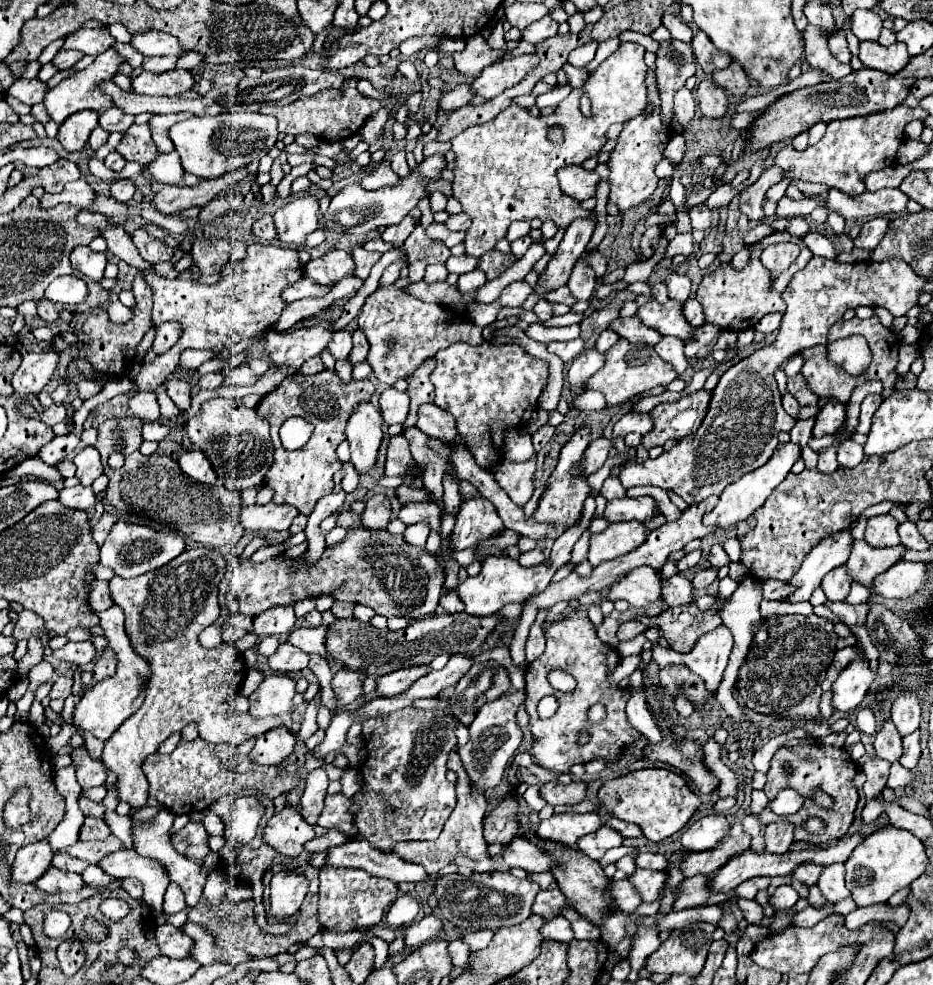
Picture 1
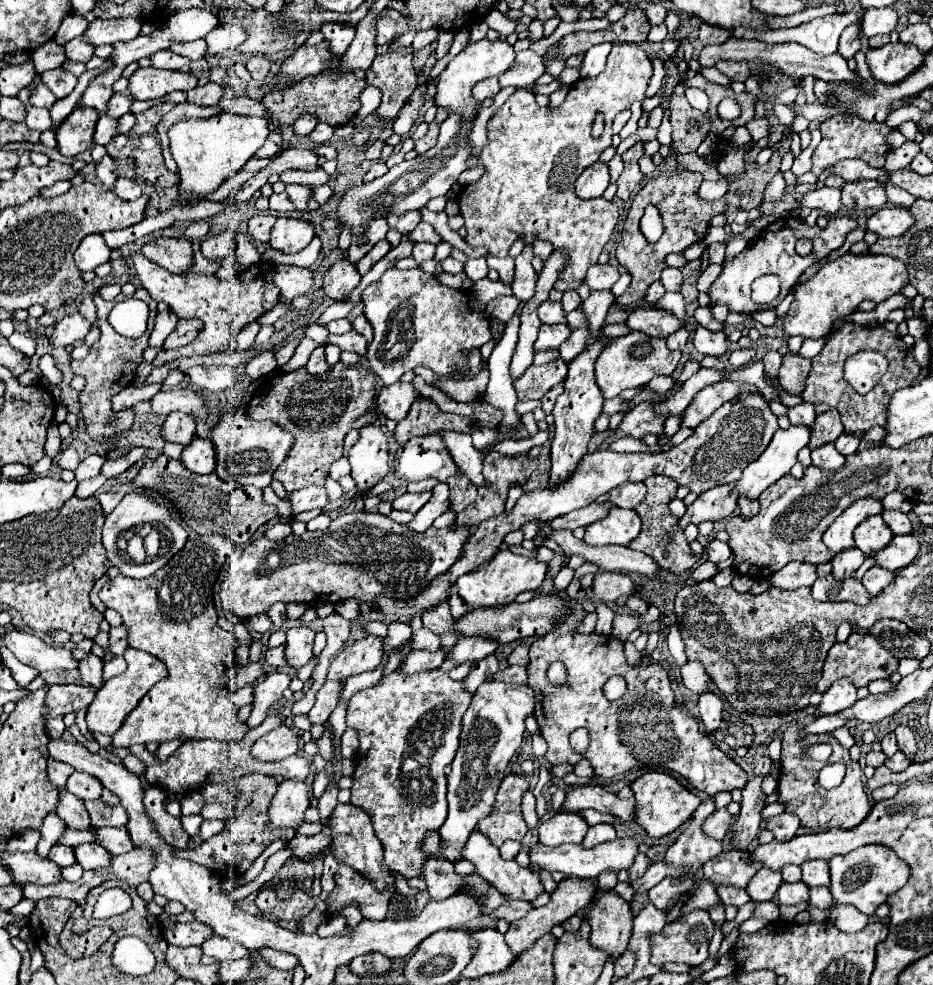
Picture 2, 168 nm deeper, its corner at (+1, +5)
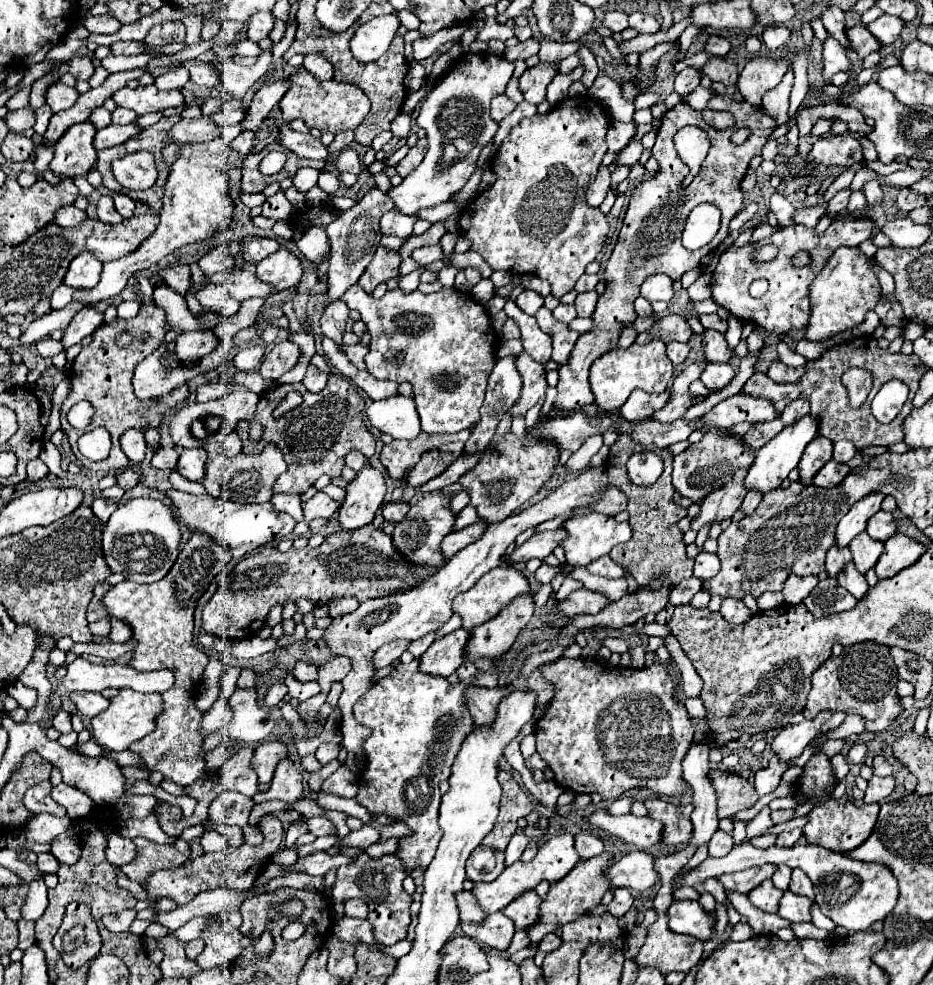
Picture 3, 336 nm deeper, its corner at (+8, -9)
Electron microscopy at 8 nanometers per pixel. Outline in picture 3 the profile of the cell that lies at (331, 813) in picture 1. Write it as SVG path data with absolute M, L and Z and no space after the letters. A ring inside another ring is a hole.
M362 852L362 856L354 856L354 860L346 866L338 866L336 880L332 886L332 896L336 902L344 902L348 898L360 898L368 904L368 922L374 928L374 936L378 942L384 942L386 946L406 938L406 930L410 926L410 904L412 896L408 896L402 888L402 880L406 874L402 874L402 864L392 856L380 856L370 858Z

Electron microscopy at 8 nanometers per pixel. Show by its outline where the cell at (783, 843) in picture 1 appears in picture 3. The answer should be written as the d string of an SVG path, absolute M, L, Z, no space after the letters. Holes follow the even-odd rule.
M800 828L790 830L790 832L782 832L782 834L776 838L776 846L794 846L800 836L802 836L802 830L800 830Z

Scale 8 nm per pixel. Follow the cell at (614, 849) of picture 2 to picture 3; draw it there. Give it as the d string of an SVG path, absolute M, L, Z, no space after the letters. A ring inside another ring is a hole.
M628 852L620 860L612 860L606 866L604 876L608 878L612 888L624 886L624 888L642 892L656 884L658 872L654 870L652 862L654 862L654 856L646 852Z

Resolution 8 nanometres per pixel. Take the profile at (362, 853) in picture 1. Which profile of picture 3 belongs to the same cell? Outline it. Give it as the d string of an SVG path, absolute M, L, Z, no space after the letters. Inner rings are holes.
M468 890L458 892L454 898L456 898L456 904L458 904L458 912L460 912L460 922L462 924L484 920L482 910L478 910L478 906L476 906L476 902L474 902L474 898L472 898L472 894Z

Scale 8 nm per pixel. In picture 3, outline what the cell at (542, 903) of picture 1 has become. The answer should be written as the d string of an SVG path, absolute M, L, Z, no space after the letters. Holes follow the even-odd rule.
M502 912L490 914L486 920L480 924L464 924L464 934L474 938L476 942L496 948L496 950L506 950L510 946L510 940L514 936L514 922L506 918Z

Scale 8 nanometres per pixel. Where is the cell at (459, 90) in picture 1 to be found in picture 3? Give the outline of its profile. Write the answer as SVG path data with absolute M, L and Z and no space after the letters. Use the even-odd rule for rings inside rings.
M498 94L498 96L494 96L494 98L490 100L490 116L492 116L492 120L496 120L496 122L504 120L514 108L516 108L516 104L514 104L512 100L508 100L506 94Z

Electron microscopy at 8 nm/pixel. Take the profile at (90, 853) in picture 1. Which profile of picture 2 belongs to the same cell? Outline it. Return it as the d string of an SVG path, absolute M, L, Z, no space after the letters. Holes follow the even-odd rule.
M125 826L121 828L99 828L97 830L97 836L99 836L99 842L111 852L111 854L125 854L133 848L133 842L129 840L129 832Z

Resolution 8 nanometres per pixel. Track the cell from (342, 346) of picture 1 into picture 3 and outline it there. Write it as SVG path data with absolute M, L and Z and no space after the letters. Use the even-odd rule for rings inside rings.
M354 344L354 346L342 346L340 350L348 356L348 360L350 360L356 368L364 368L364 356L368 354L368 346Z

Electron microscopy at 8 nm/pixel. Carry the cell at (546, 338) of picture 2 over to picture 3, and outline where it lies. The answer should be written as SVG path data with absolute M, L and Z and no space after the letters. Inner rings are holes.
M508 300L508 302L506 302L504 312L518 322L520 332L522 332L524 352L530 354L536 362L546 362L546 360L550 360L550 356L552 356L552 354L550 354L550 350L552 350L552 346L550 346L552 338L538 328L536 318L526 316L526 314L516 306L514 300Z

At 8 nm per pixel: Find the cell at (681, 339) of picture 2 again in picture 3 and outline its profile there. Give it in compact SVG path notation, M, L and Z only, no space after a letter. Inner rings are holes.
M668 342L666 344L666 356L672 360L674 366L678 366L678 364L682 364L686 360L688 350L690 350L690 346L682 344L682 342Z

